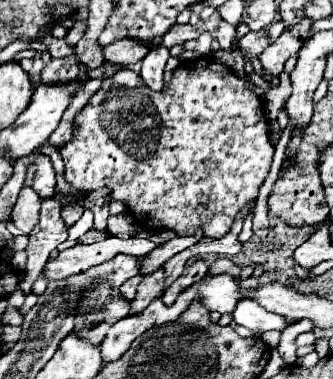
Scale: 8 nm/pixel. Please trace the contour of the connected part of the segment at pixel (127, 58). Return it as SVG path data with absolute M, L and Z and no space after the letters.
M130 37L118 39L118 41L114 41L112 45L108 45L108 47L104 49L106 61L120 63L120 65L124 65L124 67L136 65L146 53L148 53L146 45L138 45L138 41L130 41Z

